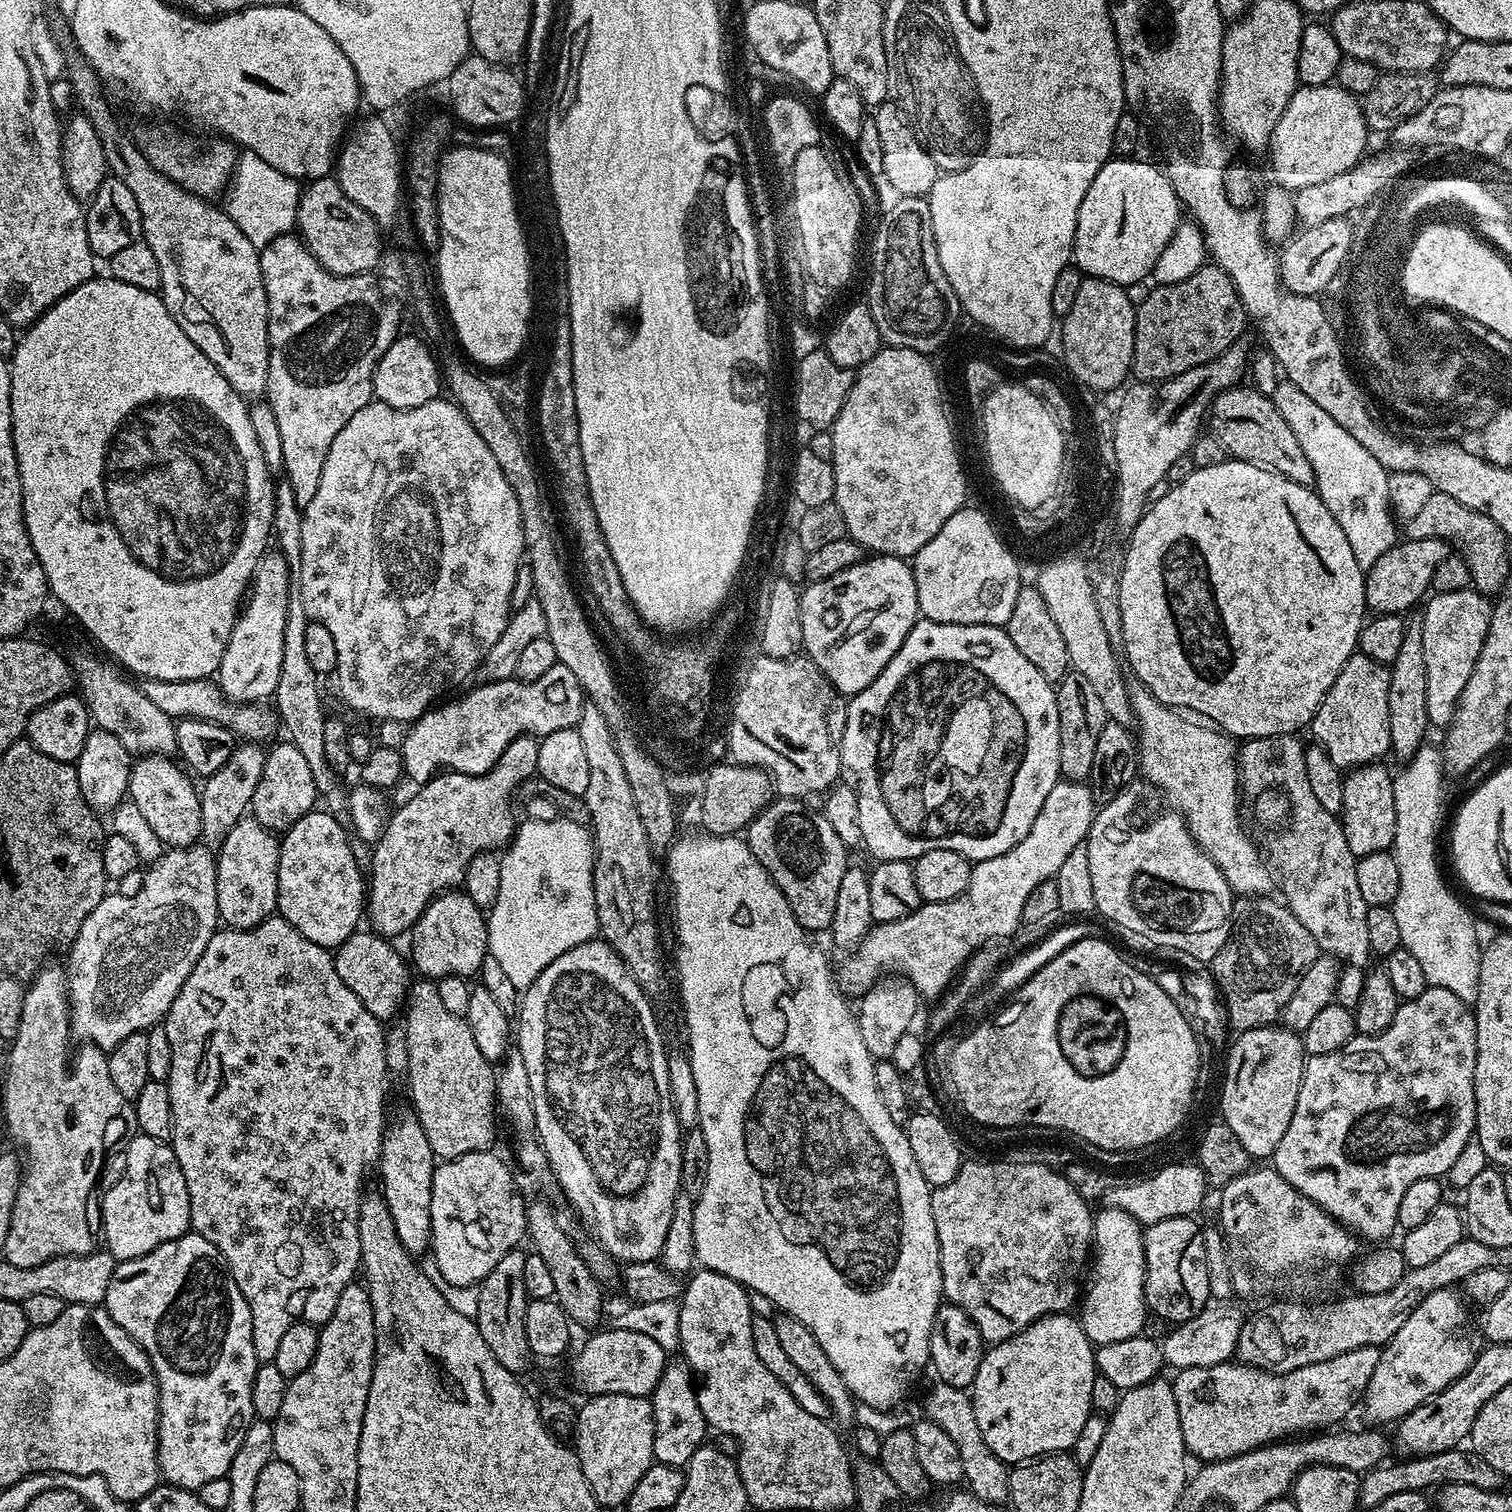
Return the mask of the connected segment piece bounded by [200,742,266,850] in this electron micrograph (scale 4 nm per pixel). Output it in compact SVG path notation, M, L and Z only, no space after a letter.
M244 742L237 745L230 758L210 777L207 777L200 788L200 809L202 810L201 841L210 850L218 850L230 832L245 817L251 805L254 790L261 781L265 766L265 751L257 744Z

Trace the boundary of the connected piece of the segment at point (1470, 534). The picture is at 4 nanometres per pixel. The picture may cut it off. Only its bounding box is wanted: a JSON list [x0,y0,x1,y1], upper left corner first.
[1407,491,1510,594]

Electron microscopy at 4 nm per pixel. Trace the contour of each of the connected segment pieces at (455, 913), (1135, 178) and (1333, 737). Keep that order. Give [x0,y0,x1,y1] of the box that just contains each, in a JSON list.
[[410,890,488,980],[1072,158,1182,286],[1310,654,1391,770]]

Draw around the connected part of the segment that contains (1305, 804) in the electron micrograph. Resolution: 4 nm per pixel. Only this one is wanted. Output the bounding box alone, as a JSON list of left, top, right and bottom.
[1239,734,1374,969]

